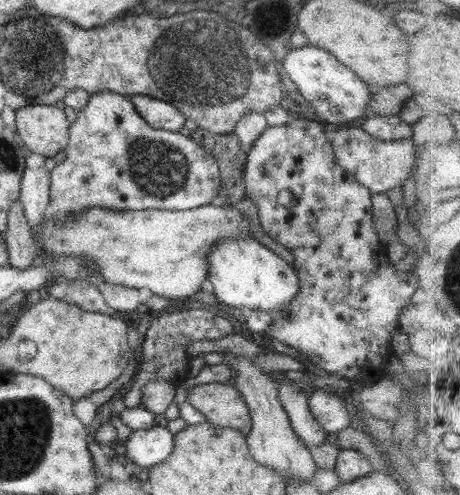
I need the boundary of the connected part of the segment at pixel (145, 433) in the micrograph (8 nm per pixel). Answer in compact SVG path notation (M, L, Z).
M155 424L152 428L131 432L126 442L118 444L118 449L135 462L138 469L150 469L172 454L174 435L166 427Z

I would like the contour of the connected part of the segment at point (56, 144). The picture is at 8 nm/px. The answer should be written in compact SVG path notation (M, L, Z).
M55 105L24 106L15 110L17 134L35 153L54 157L69 143L70 121Z

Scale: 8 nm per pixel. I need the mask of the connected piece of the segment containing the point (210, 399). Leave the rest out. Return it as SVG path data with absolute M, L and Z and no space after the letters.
M208 383L199 384L188 391L186 398L188 403L192 404L198 412L206 416L208 423L222 428L236 429L247 435L252 428L252 419L246 406L246 401L242 397L242 393L228 383Z

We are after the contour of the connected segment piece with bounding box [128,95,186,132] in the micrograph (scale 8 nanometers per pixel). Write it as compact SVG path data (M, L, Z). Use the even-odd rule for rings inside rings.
M134 95L128 99L151 127L176 132L184 127L186 116L174 105L144 95Z

